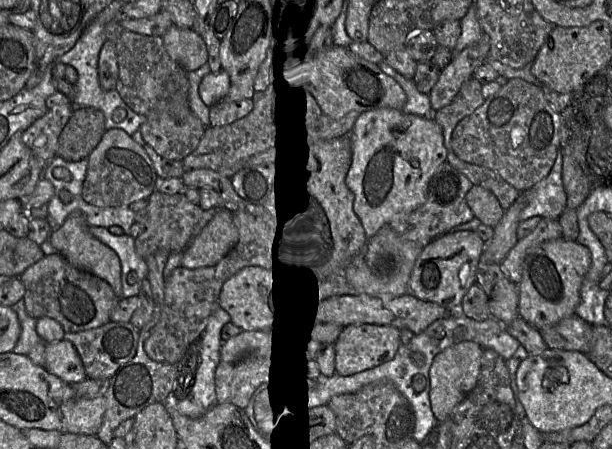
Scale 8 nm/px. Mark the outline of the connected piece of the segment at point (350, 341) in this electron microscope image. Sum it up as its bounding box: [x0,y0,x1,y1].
[334,324,400,376]

